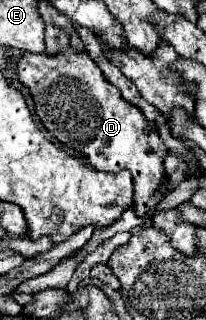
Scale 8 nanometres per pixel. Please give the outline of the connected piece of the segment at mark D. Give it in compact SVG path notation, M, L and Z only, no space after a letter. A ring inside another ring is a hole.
M71 47L59 55L25 53L19 59L17 75L31 91L41 123L57 141L87 155L91 167L97 171L131 171L137 215L145 215L161 201L153 191L163 183L163 157L167 155L167 147L159 139L155 123L147 121L135 105L121 97L119 89L105 79L87 53L77 53Z

